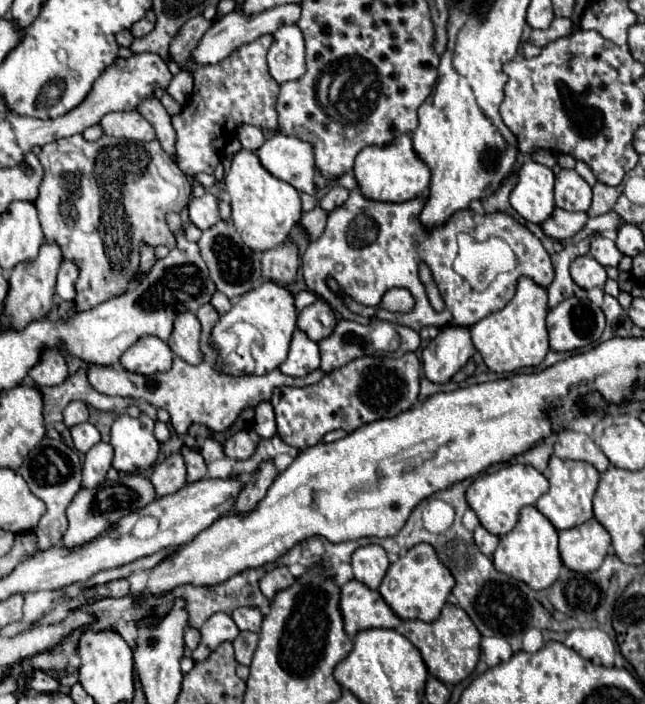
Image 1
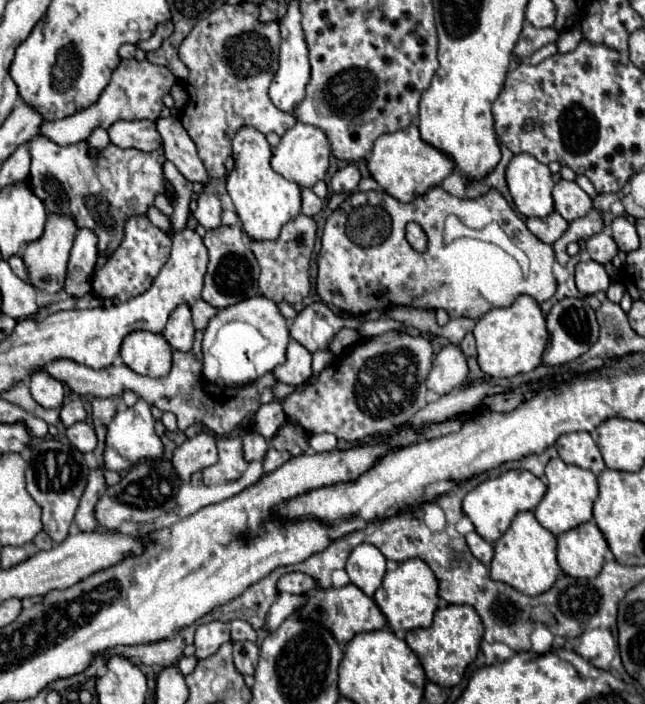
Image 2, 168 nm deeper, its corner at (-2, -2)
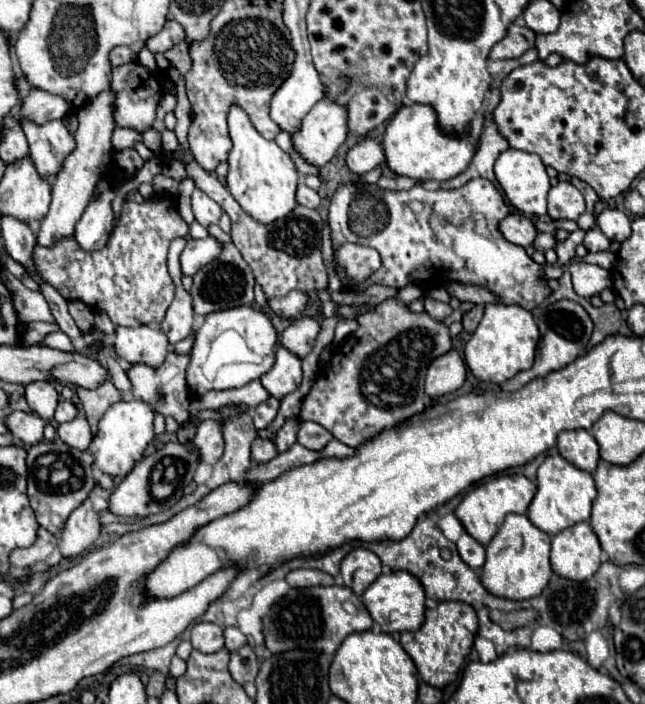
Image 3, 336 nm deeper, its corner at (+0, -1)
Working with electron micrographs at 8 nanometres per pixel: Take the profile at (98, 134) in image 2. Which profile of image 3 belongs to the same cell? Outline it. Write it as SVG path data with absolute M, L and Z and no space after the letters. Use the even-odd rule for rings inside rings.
M102 92L96 98L92 98L84 108L78 110L78 130L74 132L74 140L76 140L76 150L64 160L64 166L54 182L52 188L52 202L50 202L50 210L44 216L40 230L36 234L36 244L40 246L54 246L58 244L62 238L70 238L74 234L74 226L78 224L80 216L84 214L86 206L90 204L90 198L94 194L94 186L98 184L98 178L102 178L106 174L106 166L112 160L114 148L110 142L112 130L116 128L114 118L112 118L112 102L114 102L114 94L112 92Z

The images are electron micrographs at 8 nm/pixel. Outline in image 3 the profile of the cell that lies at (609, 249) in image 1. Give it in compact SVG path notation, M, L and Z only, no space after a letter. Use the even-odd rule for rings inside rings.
M592 228L592 230L586 232L584 246L588 248L588 252L602 252L602 250L608 250L610 248L610 240L602 234L602 230Z

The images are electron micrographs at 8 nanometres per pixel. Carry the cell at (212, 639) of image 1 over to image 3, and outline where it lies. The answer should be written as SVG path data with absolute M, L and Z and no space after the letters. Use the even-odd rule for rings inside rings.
M200 622L194 624L192 628L192 646L200 652L218 652L220 648L224 648L224 636L222 636L222 628L218 624L212 622Z

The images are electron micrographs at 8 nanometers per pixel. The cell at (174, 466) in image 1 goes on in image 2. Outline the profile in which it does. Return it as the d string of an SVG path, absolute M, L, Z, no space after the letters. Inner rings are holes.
M202 431L196 437L188 439L180 447L176 447L172 455L172 463L176 467L176 473L180 475L182 481L190 481L190 477L196 471L202 471L218 461L218 451L216 451L216 437Z

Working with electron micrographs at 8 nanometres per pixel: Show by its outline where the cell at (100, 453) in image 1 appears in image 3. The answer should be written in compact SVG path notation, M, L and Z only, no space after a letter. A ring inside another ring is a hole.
M86 498L86 502L82 502L82 506L78 506L66 522L60 542L62 556L68 558L84 554L98 540L100 528L100 514L92 508L92 500Z

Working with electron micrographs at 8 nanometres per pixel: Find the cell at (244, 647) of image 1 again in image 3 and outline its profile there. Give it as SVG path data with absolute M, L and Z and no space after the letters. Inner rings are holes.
M242 646L230 654L230 674L238 684L254 682L258 674L258 658L250 646Z

